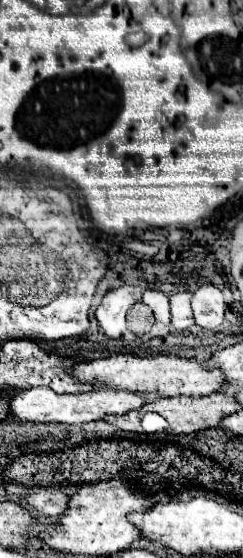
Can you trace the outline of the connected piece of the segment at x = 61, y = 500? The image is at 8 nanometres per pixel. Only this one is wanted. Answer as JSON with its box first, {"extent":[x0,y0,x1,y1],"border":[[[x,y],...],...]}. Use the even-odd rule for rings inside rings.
{"extent":[25,488,69,516],"border":[[[39,488],[31,496],[25,496],[25,500],[31,508],[37,510],[37,514],[45,516],[55,516],[65,512],[65,508],[69,508],[69,496],[65,496],[61,490]]]}

